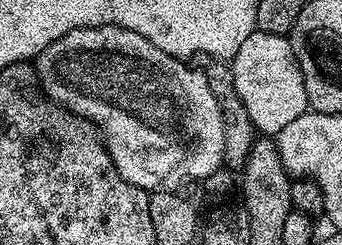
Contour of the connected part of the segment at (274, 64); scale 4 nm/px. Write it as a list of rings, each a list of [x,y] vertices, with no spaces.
[[[258,30],[251,32],[232,57],[231,65],[234,88],[241,102],[245,103],[250,122],[258,133],[276,136],[285,126],[308,111],[304,76],[287,36],[265,34]]]

